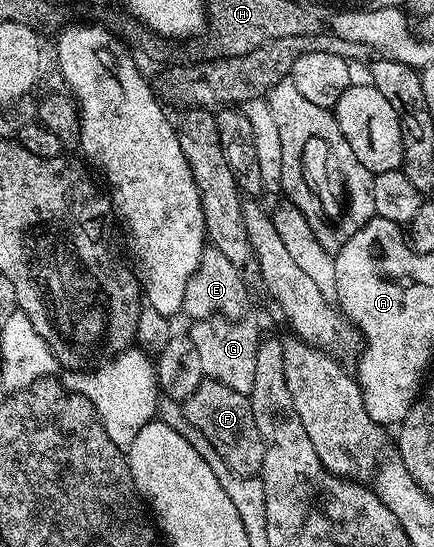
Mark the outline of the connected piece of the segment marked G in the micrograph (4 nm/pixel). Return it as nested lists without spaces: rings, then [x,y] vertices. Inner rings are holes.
[[[249,317],[225,319],[197,319],[186,333],[194,341],[194,349],[202,360],[205,376],[213,383],[221,383],[238,393],[251,396],[254,389],[254,369],[258,362],[258,345],[262,338],[260,327]]]

